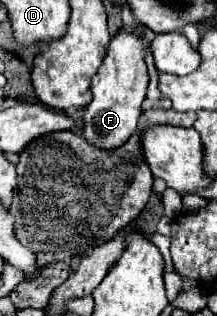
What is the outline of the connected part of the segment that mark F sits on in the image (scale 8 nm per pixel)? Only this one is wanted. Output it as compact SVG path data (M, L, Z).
M125 28L109 42L109 52L91 82L93 100L83 112L83 136L91 146L97 146L99 150L115 150L117 146L123 146L127 138L137 130L141 104L149 84L147 66L143 60L147 48L147 38L141 38L139 34Z

